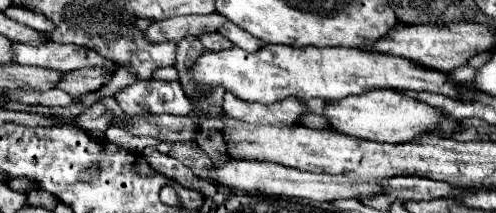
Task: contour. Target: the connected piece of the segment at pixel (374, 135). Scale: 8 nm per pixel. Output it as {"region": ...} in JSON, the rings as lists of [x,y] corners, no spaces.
{"region":[[[377,89],[367,91],[359,97],[347,97],[335,103],[329,103],[325,109],[325,119],[345,135],[361,137],[367,141],[381,141],[381,143],[401,143],[413,141],[413,137],[421,137],[421,133],[433,133],[433,125],[441,125],[445,133],[459,131],[459,121],[443,115],[441,109],[433,109],[423,101],[407,97],[405,93],[391,91],[391,89]]]}

